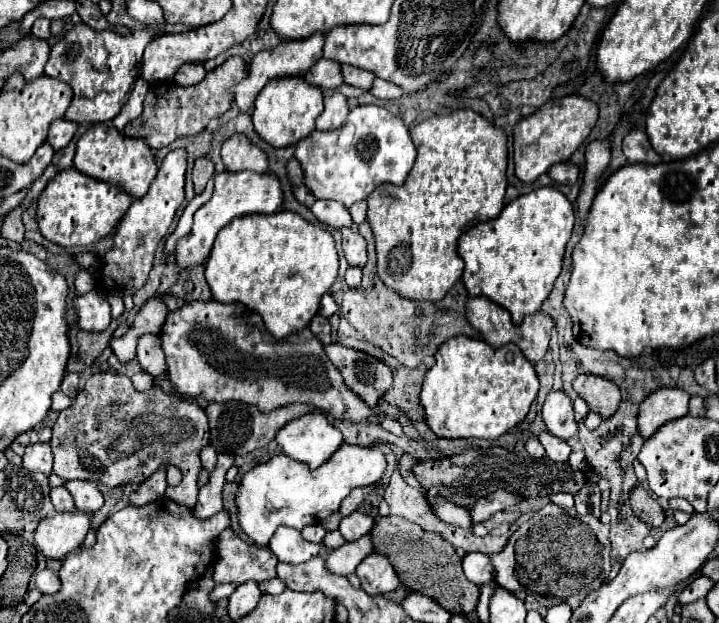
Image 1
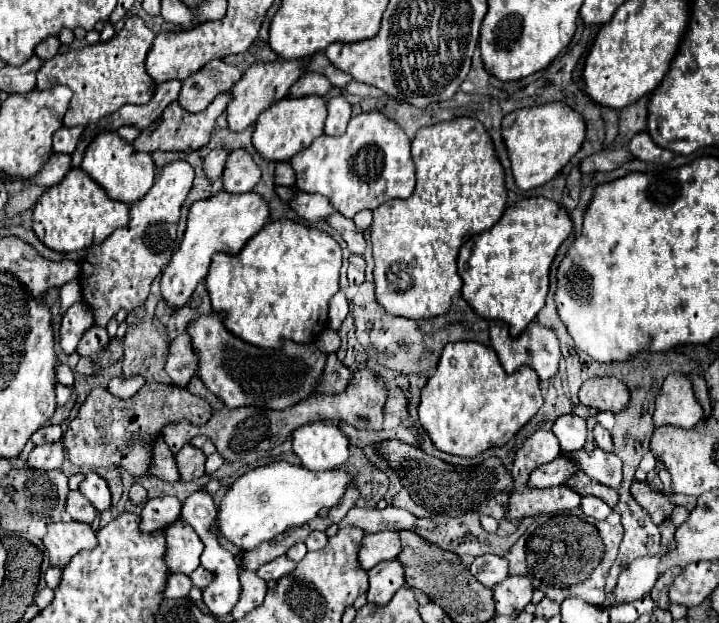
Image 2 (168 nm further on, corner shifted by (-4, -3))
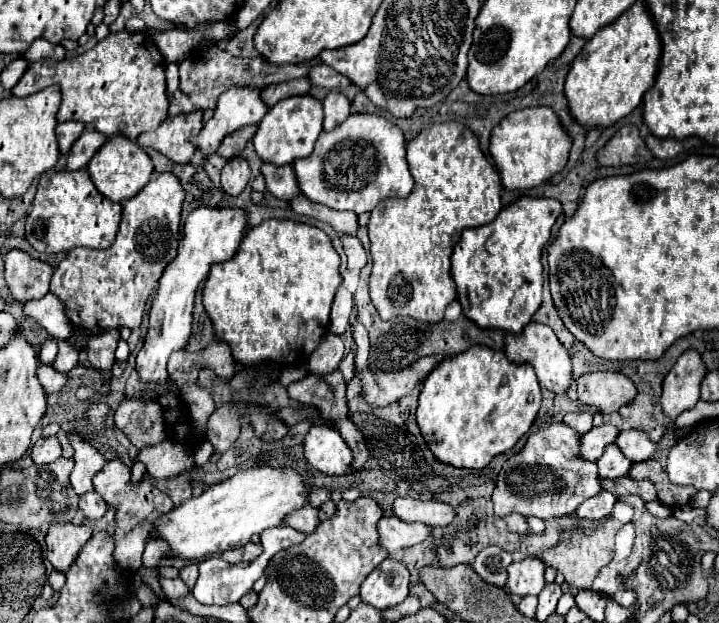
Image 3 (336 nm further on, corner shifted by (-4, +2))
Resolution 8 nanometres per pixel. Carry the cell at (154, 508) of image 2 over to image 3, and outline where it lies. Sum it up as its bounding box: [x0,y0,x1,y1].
[93,459,173,571]

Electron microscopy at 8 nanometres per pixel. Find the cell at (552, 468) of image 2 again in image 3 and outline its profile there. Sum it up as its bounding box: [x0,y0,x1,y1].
[581,423,621,461]

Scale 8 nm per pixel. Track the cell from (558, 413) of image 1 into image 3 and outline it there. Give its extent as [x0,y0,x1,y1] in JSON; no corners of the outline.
[563,411,593,433]

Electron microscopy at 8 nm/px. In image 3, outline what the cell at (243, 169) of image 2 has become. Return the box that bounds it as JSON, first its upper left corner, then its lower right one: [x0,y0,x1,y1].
[221,157,251,197]

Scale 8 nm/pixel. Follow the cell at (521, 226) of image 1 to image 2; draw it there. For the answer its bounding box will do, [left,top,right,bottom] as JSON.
[457,196,573,336]

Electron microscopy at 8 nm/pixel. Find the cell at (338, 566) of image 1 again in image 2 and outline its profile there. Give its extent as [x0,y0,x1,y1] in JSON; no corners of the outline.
[359,530,401,570]

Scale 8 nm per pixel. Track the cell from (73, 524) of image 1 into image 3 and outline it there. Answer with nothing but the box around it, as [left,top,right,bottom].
[45,525,91,573]

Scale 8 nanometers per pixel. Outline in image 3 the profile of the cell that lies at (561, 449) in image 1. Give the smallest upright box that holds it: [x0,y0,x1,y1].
[597,445,631,479]

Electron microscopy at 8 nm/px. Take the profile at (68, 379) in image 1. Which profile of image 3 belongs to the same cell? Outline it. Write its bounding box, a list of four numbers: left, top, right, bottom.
[39,339,57,365]

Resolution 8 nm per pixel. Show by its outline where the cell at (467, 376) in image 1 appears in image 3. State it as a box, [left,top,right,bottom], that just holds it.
[417,347,541,469]

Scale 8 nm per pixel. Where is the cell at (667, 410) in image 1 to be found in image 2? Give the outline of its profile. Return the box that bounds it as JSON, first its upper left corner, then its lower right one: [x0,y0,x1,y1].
[655,374,703,428]

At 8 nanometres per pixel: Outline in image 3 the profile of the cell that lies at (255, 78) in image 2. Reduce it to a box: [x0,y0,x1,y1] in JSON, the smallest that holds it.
[191,89,267,157]

